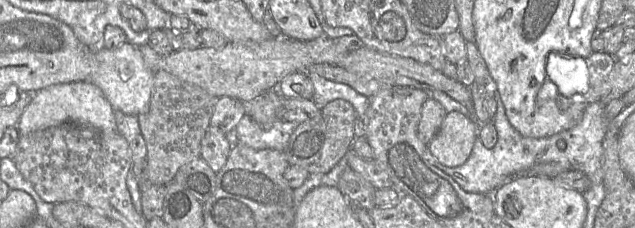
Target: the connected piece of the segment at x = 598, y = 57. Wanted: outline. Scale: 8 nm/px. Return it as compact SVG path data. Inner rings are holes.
M593 51L585 61L588 65L589 81L588 90L583 94L583 98L587 104L599 102L610 91L609 76L616 61L613 55L605 51Z

